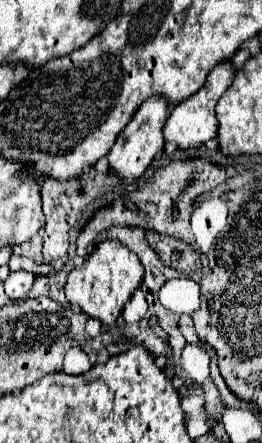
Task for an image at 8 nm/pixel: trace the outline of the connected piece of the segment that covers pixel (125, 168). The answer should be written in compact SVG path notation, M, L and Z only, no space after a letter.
M148 101L148 105L144 105L144 109L140 109L140 113L136 113L136 117L132 117L132 121L124 127L124 131L116 139L116 145L112 147L112 153L108 153L108 165L120 179L138 179L140 175L144 175L154 155L162 151L162 127L166 121L166 111L168 105L164 105L164 101Z

